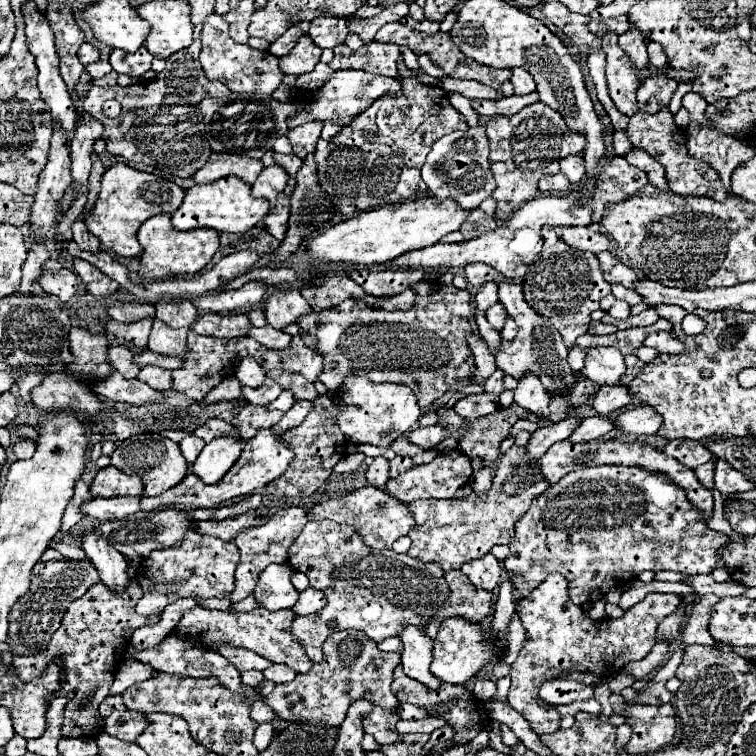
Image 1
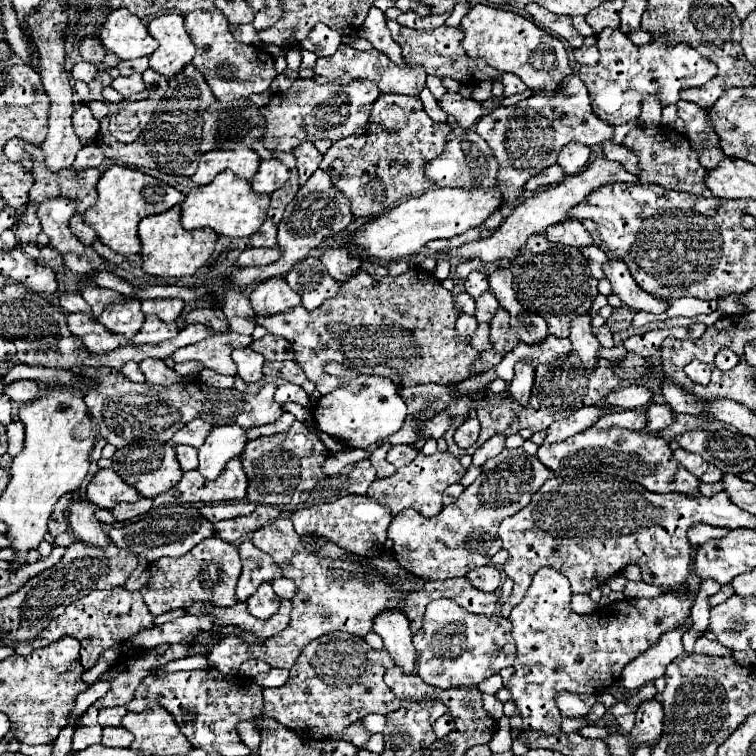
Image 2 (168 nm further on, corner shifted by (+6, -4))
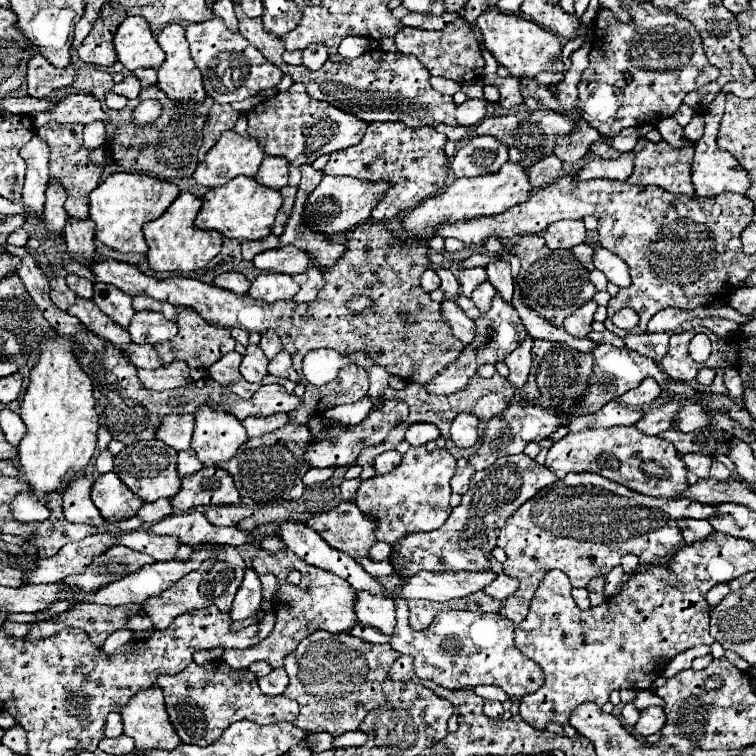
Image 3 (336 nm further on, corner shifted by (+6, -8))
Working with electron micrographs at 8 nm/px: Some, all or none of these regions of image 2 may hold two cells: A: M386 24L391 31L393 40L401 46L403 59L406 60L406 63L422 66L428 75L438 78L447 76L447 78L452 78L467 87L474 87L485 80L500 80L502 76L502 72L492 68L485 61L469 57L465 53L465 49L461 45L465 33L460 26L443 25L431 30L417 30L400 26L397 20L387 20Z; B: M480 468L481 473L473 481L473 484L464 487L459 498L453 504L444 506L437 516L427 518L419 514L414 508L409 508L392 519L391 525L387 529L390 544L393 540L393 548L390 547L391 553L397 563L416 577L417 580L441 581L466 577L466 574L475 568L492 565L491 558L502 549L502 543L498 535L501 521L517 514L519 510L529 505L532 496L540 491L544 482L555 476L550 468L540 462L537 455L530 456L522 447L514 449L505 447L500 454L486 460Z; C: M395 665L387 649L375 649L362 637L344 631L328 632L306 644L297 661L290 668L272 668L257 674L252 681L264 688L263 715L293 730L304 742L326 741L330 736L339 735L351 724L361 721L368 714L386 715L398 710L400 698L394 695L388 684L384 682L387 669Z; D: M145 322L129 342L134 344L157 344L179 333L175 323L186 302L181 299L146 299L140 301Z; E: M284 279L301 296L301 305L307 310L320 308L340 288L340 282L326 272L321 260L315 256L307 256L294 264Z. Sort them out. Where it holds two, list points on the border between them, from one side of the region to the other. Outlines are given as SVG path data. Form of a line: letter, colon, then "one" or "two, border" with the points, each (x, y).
A: one
B: one
C: two, border (290, 670), (283, 685), (279, 687), (266, 687), (264, 689)
D: two, border (145, 315), (153, 313), (164, 321), (174, 322)
E: one

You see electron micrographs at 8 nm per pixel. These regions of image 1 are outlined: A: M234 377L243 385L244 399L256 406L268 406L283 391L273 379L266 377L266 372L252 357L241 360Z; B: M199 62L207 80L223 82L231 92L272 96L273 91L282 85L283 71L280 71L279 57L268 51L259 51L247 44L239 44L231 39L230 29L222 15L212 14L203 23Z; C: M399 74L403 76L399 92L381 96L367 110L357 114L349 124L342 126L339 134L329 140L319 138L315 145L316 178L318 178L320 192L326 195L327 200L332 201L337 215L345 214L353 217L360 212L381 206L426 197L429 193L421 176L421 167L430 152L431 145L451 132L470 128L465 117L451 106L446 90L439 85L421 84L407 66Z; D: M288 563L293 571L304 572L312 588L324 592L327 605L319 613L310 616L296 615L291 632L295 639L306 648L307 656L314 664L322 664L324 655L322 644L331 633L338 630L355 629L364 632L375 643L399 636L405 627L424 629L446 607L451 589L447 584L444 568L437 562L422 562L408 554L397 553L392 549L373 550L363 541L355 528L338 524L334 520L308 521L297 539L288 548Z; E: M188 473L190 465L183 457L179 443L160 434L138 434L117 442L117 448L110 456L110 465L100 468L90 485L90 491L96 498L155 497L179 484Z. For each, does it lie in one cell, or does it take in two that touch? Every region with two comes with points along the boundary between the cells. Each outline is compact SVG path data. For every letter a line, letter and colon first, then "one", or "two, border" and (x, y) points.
A: two, border (265, 376), (263, 382), (257, 387), (243, 386)
B: one
C: one
D: one
E: two, border (110, 465), (124, 473), (134, 473), (141, 481), (144, 494)

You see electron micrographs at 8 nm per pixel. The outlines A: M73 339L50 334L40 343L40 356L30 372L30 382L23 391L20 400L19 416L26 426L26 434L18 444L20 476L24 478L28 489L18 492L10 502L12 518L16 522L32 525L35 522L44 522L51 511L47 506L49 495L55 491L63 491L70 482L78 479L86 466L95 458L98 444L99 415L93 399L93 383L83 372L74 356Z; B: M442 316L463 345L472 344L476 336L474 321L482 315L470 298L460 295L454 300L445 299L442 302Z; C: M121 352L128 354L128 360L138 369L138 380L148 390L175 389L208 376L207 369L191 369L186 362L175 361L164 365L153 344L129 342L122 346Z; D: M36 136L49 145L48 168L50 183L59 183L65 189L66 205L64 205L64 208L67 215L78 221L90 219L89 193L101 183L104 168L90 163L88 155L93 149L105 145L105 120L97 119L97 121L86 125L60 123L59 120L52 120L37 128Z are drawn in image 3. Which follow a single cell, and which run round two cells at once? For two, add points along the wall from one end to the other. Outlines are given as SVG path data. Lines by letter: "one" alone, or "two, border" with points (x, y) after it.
A: one
B: two, border (454, 300), (461, 310), (474, 320)
C: two, border (164, 365), (156, 369), (137, 368)
D: two, border (84, 125), (82, 144), (90, 150)

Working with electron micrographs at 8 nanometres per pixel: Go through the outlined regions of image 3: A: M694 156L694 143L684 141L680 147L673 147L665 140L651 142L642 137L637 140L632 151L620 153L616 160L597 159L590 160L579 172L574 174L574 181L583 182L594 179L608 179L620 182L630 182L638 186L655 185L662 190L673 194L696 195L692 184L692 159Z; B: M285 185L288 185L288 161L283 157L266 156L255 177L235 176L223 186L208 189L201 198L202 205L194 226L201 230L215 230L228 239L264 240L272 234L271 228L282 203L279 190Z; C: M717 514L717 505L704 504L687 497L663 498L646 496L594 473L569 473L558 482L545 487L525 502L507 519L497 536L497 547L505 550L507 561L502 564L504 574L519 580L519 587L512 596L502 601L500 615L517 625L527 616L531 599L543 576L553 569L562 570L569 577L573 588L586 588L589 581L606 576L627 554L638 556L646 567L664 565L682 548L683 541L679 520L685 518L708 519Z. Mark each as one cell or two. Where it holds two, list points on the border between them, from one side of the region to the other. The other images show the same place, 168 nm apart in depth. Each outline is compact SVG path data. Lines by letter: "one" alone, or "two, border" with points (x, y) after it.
A: two, border (632, 150), (633, 168), (627, 178), (628, 180)
B: two, border (254, 177), (263, 186), (278, 191)
C: one

